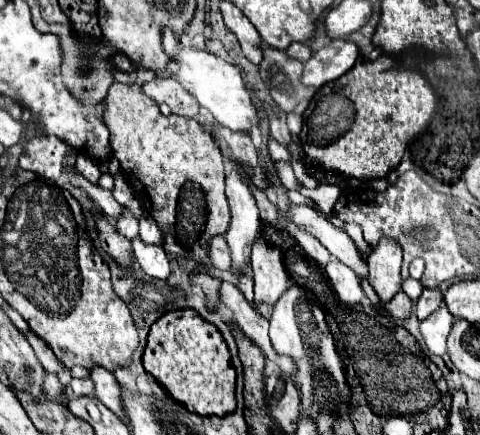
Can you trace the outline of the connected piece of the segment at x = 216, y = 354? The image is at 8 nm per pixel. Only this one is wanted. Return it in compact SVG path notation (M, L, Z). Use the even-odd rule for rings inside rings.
M194 309L168 311L152 325L142 363L144 369L192 413L224 417L236 409L236 371L226 341L222 339L222 333Z

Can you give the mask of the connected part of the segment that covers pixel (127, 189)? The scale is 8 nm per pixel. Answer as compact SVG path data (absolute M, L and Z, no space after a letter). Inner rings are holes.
M118 171L116 175L114 175L114 189L112 189L112 195L114 195L114 199L120 203L120 205L124 205L124 207L128 207L134 215L136 215L136 219L140 219L142 217L142 205L138 199L136 199L132 186L124 179L124 175L122 175L122 171Z

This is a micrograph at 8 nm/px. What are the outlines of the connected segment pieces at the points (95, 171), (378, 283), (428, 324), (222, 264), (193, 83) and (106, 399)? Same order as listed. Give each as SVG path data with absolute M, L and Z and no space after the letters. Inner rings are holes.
M78 153L78 157L76 157L76 169L78 169L90 183L94 183L94 185L98 183L98 177L102 175L98 163L96 163L94 159L82 155L82 153Z
M382 239L368 255L368 281L374 287L380 305L388 303L400 291L400 263L402 251L392 239Z
M442 303L430 317L426 317L420 323L420 333L422 333L430 353L434 353L434 355L446 353L446 339L448 339L448 333L452 329L454 321L456 319L450 315L446 305Z
M222 235L210 237L210 241L208 241L208 257L210 257L210 263L216 269L222 269L222 271L230 269L230 253L228 253L226 239Z
M162 29L162 49L170 57L170 65L174 69L172 79L178 81L190 95L194 95L196 101L204 109L208 109L220 125L224 125L232 131L248 131L252 123L258 123L258 115L250 101L250 93L248 93L248 89L242 81L240 69L236 65L226 63L224 59L220 59L218 55L214 55L206 49L182 45L180 39L176 37L176 33L172 33L172 29Z
M96 365L96 369L90 369L90 379L96 383L96 397L108 407L112 409L120 419L124 419L122 413L122 405L120 405L120 391L118 391L118 381L116 377L104 369L102 365Z

